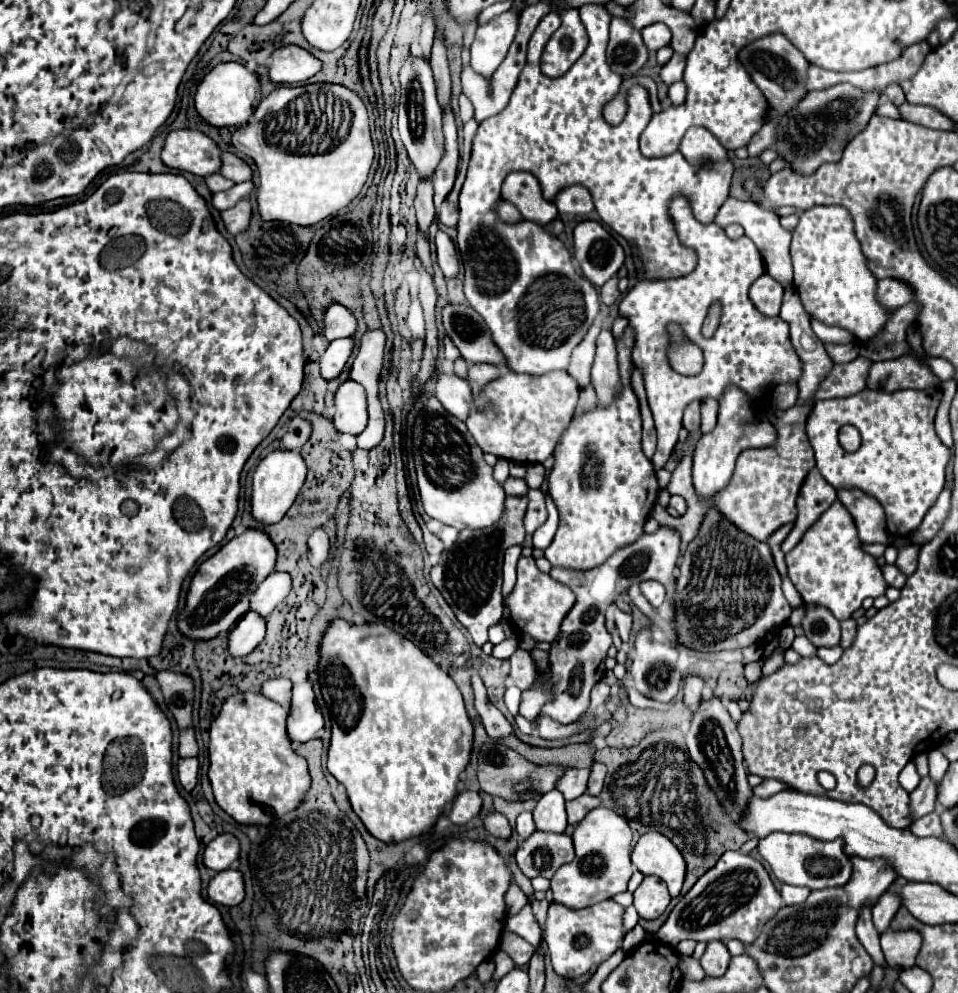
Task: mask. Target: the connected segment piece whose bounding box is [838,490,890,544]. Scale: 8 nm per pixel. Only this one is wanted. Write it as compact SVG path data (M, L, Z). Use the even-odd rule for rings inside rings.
M838 490L838 500L842 500L846 510L852 514L862 544L890 542L890 536L886 532L886 518L878 500L858 490Z

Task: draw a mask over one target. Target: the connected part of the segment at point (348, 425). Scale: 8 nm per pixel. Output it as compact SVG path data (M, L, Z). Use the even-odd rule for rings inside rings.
M346 380L336 392L336 414L334 426L338 432L346 434L360 434L368 424L368 404L364 388L354 382Z

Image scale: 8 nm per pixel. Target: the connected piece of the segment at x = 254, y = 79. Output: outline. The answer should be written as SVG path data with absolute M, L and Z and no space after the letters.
M226 62L218 64L206 78L200 82L198 92L194 96L196 110L200 116L218 128L228 128L228 126L244 126L248 118L252 116L254 108L262 100L262 90L260 90L260 78L256 72L250 72L244 64L240 62Z

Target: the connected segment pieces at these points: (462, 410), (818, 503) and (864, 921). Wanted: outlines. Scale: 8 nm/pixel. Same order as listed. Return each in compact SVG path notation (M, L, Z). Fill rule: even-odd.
M436 374L436 398L442 406L456 416L458 420L466 420L470 416L470 408L474 406L474 394L466 380L458 378L456 374Z
M812 468L800 488L800 494L796 500L798 516L794 520L794 528L782 542L782 552L790 552L798 544L802 534L814 524L814 520L826 508L830 508L830 504L834 500L836 500L836 490L830 488L830 484L826 484L826 480L822 480L822 474L818 472L818 468Z
M868 906L868 908L860 914L858 924L856 924L856 934L858 934L858 940L860 940L860 943L872 957L874 963L887 968L888 965L880 946L880 936L874 927L874 922L872 922L870 908L872 908L872 906Z

